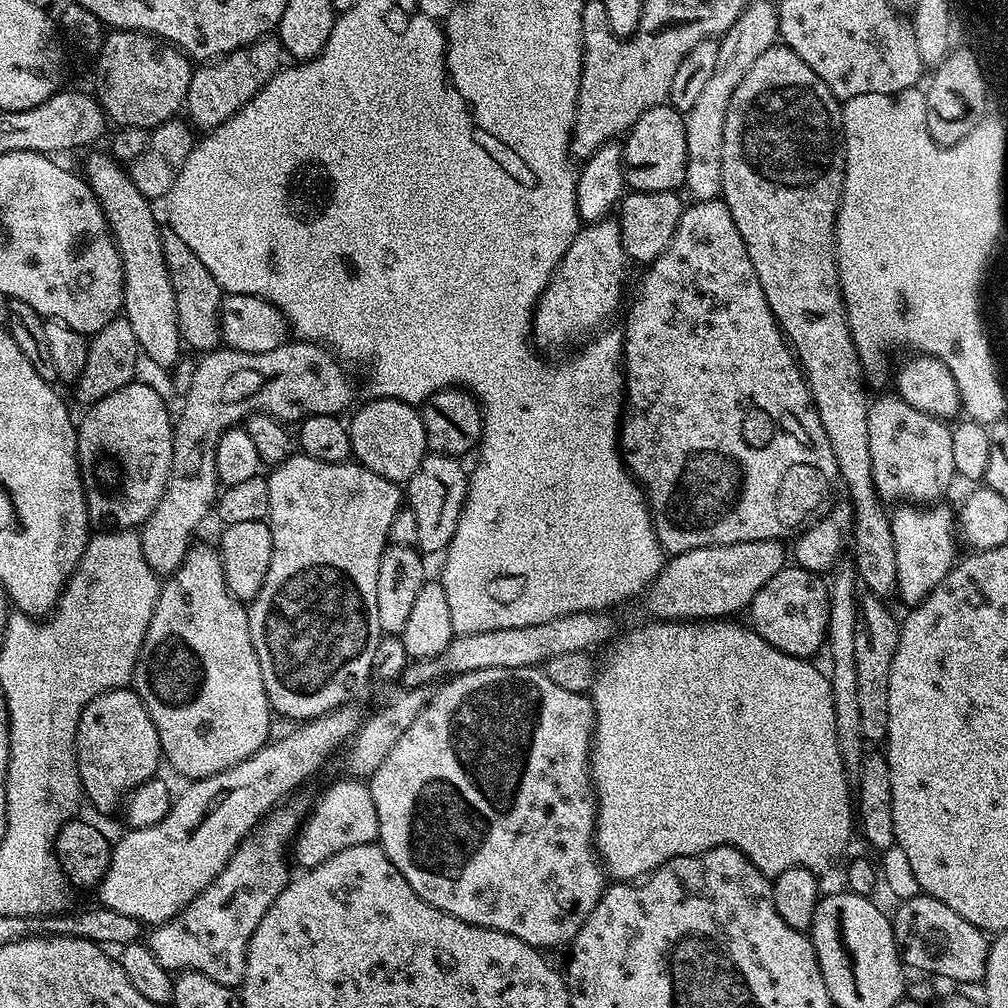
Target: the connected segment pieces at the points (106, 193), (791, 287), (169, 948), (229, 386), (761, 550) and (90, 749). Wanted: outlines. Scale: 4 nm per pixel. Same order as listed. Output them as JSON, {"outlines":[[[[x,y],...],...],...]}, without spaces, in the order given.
{"outlines":[[[[107,151],[87,153],[82,175],[92,187],[92,193],[104,211],[104,217],[124,271],[123,319],[130,322],[134,338],[140,344],[140,351],[165,370],[171,369],[182,355],[182,341],[178,330],[178,310],[174,302],[174,286],[170,286],[170,274],[166,270],[166,258],[162,254],[160,241],[161,225],[156,225],[153,201],[148,200],[134,186],[125,165],[112,159]]],[[[773,46],[766,50],[754,61],[754,66],[746,70],[746,78],[738,82],[738,90],[730,98],[730,106],[726,110],[726,126],[722,130],[722,182],[720,190],[724,204],[730,210],[734,218],[734,226],[738,226],[738,234],[742,234],[742,242],[746,242],[746,254],[750,254],[750,262],[754,262],[754,270],[758,274],[758,282],[762,282],[762,290],[766,294],[766,302],[770,310],[775,314],[780,323],[780,330],[790,341],[790,347],[803,371],[804,379],[808,382],[808,391],[812,393],[812,403],[818,410],[818,418],[822,418],[822,426],[826,430],[826,438],[832,447],[832,457],[839,467],[839,483],[844,483],[848,491],[847,499],[850,501],[852,510],[853,528],[850,533],[850,548],[856,551],[856,562],[854,561],[855,574],[859,583],[868,587],[867,591],[873,596],[888,598],[896,592],[896,575],[898,566],[894,558],[894,534],[892,533],[892,522],[889,509],[885,501],[881,500],[876,483],[874,482],[874,470],[870,458],[870,430],[868,429],[868,406],[870,395],[864,389],[864,375],[866,369],[860,362],[860,356],[852,341],[852,330],[848,327],[848,314],[844,306],[844,297],[840,290],[840,275],[836,265],[836,211],[840,209],[840,195],[844,193],[844,145],[842,143],[842,104],[837,100],[835,94],[786,46]]],[[[287,804],[273,808],[249,832],[218,878],[214,878],[214,882],[210,882],[194,902],[186,905],[174,918],[155,925],[149,931],[152,933],[146,936],[147,946],[167,972],[201,972],[233,990],[243,985],[246,950],[252,932],[290,879],[290,845],[302,827],[302,812],[300,816],[294,805]]],[[[299,340],[297,342],[285,342],[282,346],[278,346],[274,350],[266,350],[266,354],[250,354],[249,352],[236,352],[233,348],[221,346],[211,352],[205,352],[196,360],[196,369],[194,370],[193,378],[188,393],[182,397],[184,404],[180,408],[180,416],[175,417],[174,427],[172,429],[172,468],[168,472],[168,481],[164,487],[162,498],[158,502],[158,506],[150,514],[150,518],[144,521],[139,529],[139,536],[142,546],[142,554],[145,555],[145,562],[157,574],[171,574],[180,568],[180,564],[186,558],[189,548],[194,542],[192,535],[196,532],[196,527],[203,522],[207,516],[213,511],[218,495],[218,481],[216,479],[216,447],[222,438],[222,434],[226,429],[239,425],[249,414],[258,412],[266,412],[273,416],[275,420],[280,421],[285,426],[299,425],[300,421],[305,416],[317,416],[318,414],[326,414],[327,416],[340,416],[349,411],[348,403],[352,400],[352,380],[348,376],[320,376],[320,352],[322,353],[321,345],[313,344],[307,340]]],[[[751,540],[675,553],[648,585],[642,601],[656,620],[735,617],[739,608],[747,609],[754,594],[786,567],[786,548],[782,545],[780,540]]],[[[131,687],[114,688],[110,692],[101,692],[82,710],[78,730],[76,731],[76,761],[83,795],[100,812],[108,812],[119,805],[133,788],[157,775],[156,767],[162,764],[160,735],[146,710]]]]}

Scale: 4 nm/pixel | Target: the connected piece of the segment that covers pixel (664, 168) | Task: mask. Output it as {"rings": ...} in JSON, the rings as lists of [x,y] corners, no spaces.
{"rings":[[[665,102],[646,110],[622,140],[624,183],[633,192],[676,192],[686,178],[686,130],[684,116]]]}

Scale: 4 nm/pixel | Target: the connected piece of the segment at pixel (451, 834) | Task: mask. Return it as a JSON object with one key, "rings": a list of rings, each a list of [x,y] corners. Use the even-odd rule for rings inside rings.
{"rings":[[[539,667],[461,672],[445,679],[440,686],[437,692],[429,695],[428,704],[418,718],[410,722],[406,734],[394,742],[394,750],[390,750],[382,766],[378,766],[370,778],[374,810],[378,814],[379,846],[386,858],[398,866],[402,878],[410,882],[414,894],[430,902],[430,906],[471,924],[522,938],[522,942],[541,950],[549,950],[555,944],[567,945],[576,937],[578,930],[582,930],[582,922],[590,918],[590,910],[598,906],[606,887],[604,866],[594,851],[594,841],[598,836],[598,796],[590,771],[592,738],[596,731],[596,711],[592,708],[591,699],[583,692],[562,690],[562,686],[552,682]]]}

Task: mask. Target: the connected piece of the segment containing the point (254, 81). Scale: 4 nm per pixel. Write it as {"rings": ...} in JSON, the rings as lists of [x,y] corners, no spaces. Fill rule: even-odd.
{"rings":[[[241,50],[229,52],[219,62],[211,66],[200,66],[193,71],[188,93],[184,96],[183,111],[188,111],[186,120],[193,129],[207,134],[226,122],[246,102],[252,100],[252,95],[262,90],[266,82],[270,82],[273,73],[260,60],[251,56],[251,51]],[[213,67],[213,68],[212,68]]]}

